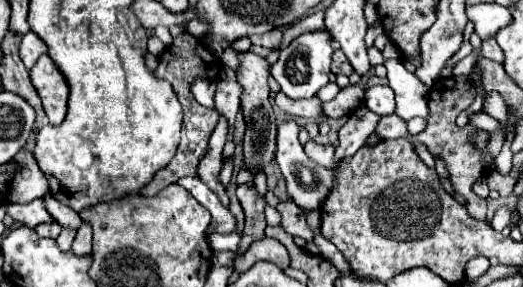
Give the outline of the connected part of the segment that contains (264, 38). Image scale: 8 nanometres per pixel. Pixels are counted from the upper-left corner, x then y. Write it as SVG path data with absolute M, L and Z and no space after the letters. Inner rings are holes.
M273 29L267 35L251 35L249 37L253 45L261 45L261 47L269 47L269 49L277 49L279 41L281 41L281 31Z

